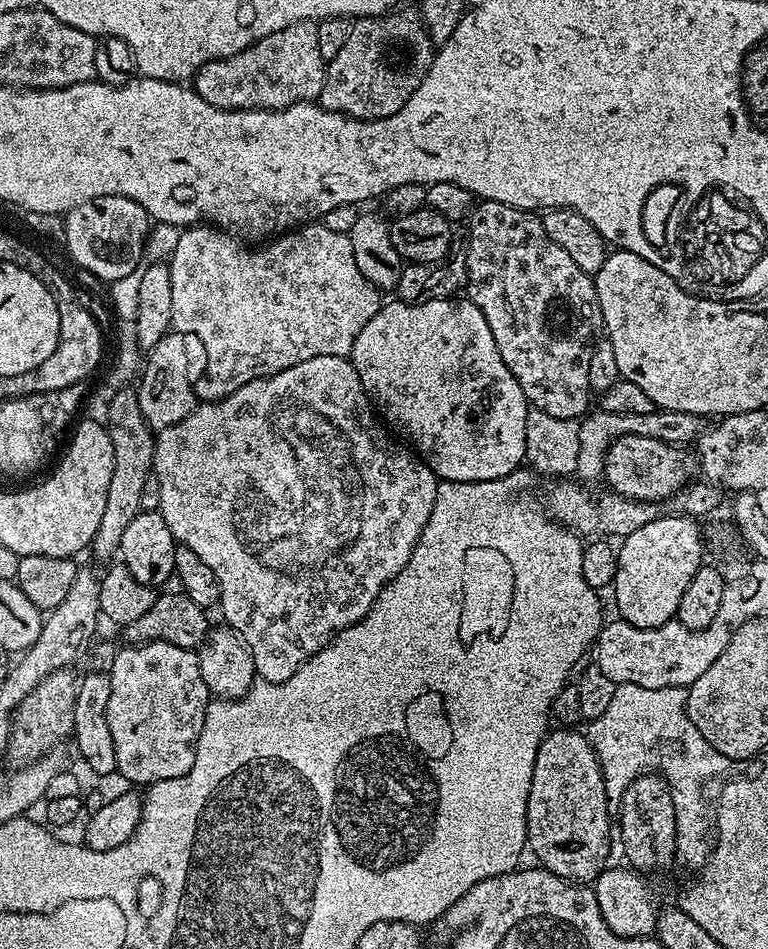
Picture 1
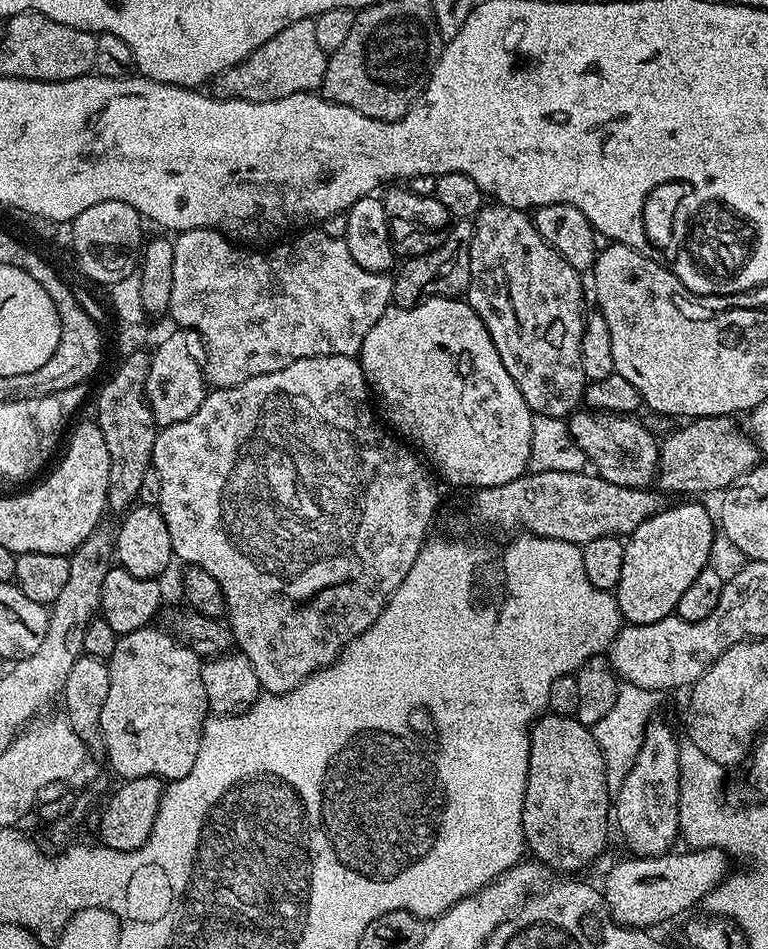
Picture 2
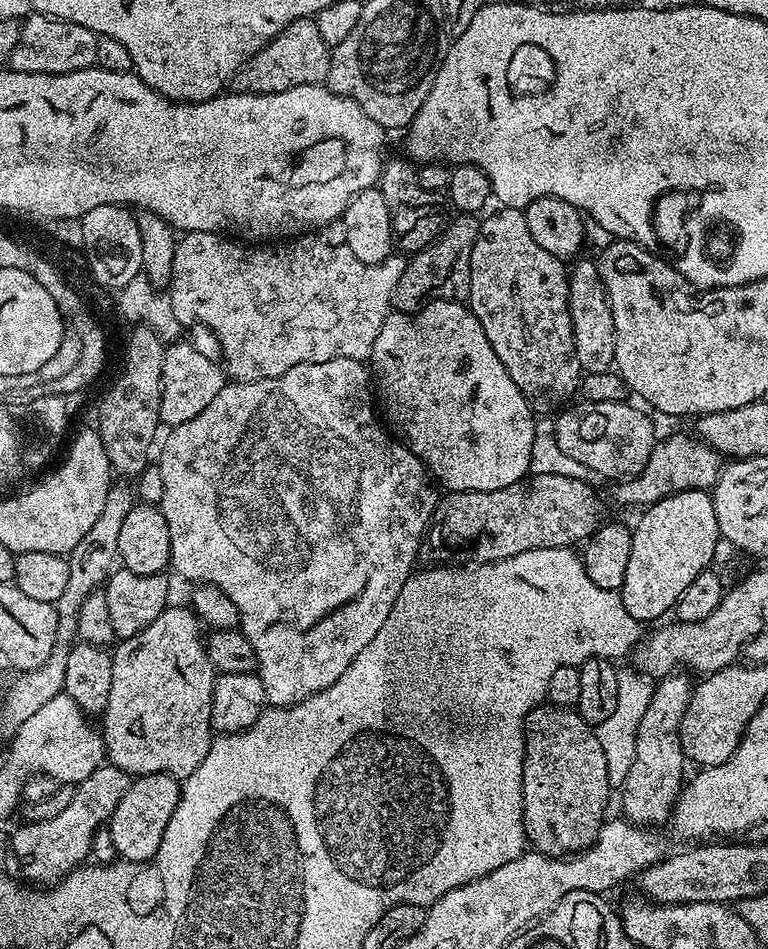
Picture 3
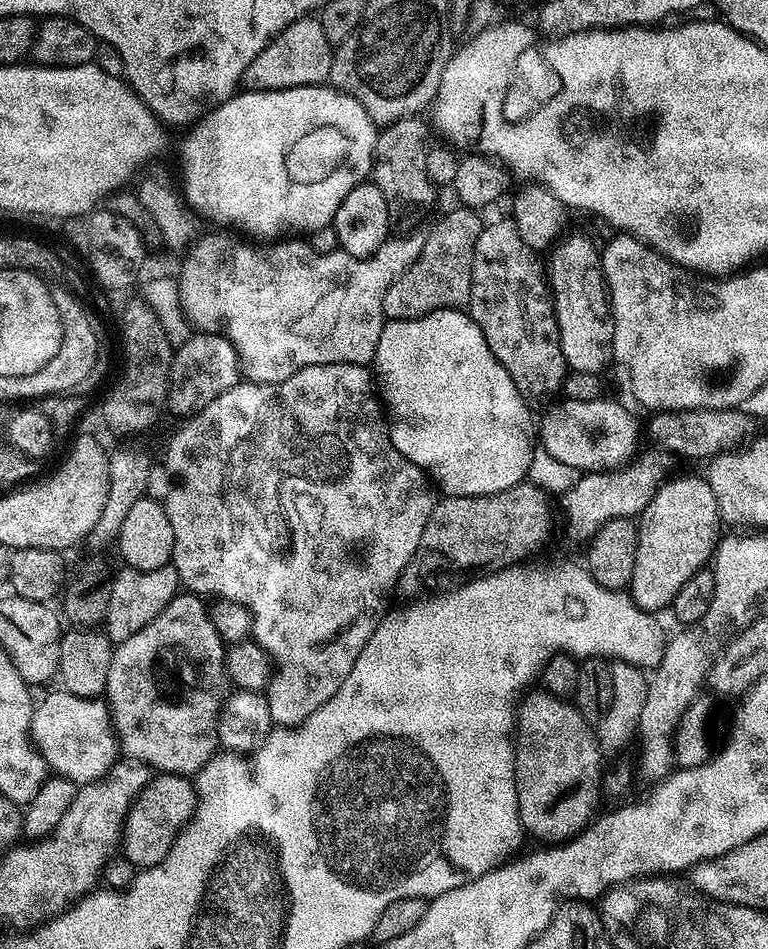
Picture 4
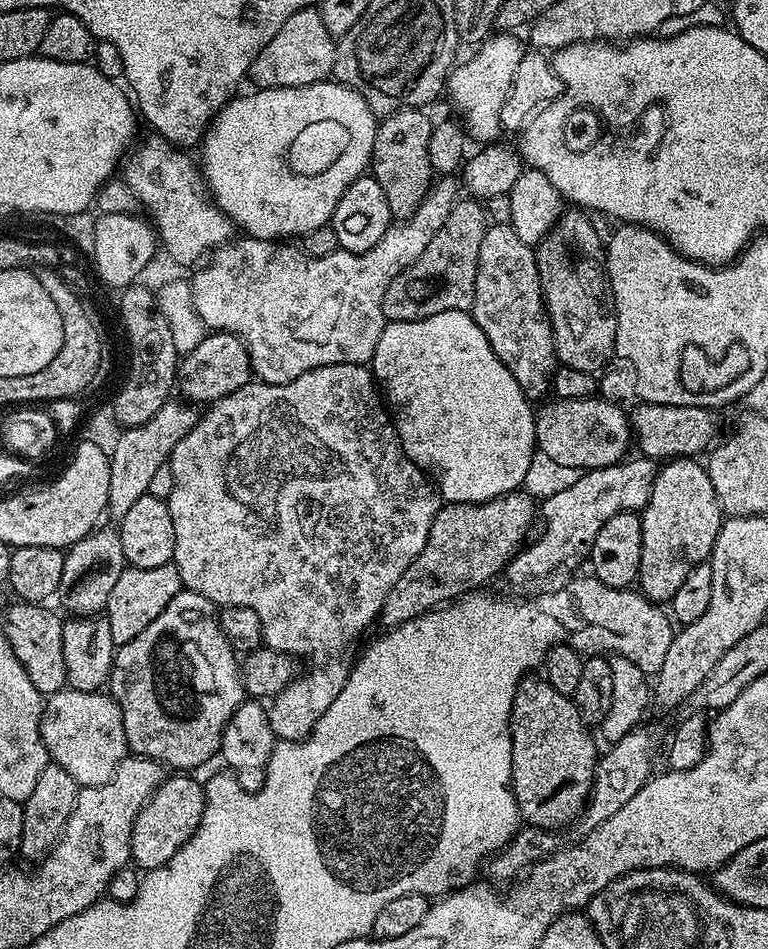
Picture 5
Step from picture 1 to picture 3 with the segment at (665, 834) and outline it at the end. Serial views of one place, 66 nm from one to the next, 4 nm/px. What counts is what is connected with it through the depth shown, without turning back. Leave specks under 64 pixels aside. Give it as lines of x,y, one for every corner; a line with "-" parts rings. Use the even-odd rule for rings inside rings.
677,670
671,676
663,677
652,689
650,706
646,706
646,714
642,714
642,722
638,722
634,758
619,789
623,819
631,823
656,826
652,824
667,825
671,821
676,800
686,783
686,757
680,745
680,727
693,687
693,677

